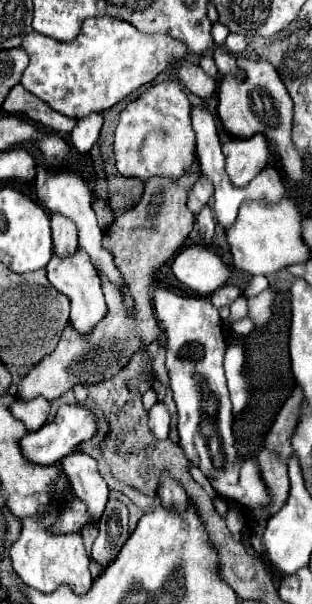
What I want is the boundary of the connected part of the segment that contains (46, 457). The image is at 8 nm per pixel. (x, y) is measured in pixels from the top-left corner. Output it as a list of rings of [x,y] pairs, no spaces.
[[[74,403],[74,405],[62,405],[54,417],[54,421],[50,421],[48,425],[44,425],[40,431],[36,433],[28,433],[22,439],[22,451],[26,455],[26,459],[34,461],[34,463],[56,463],[60,461],[64,455],[68,455],[70,451],[74,451],[82,441],[88,441],[96,435],[98,431],[98,423],[96,423],[96,415],[92,409]]]

